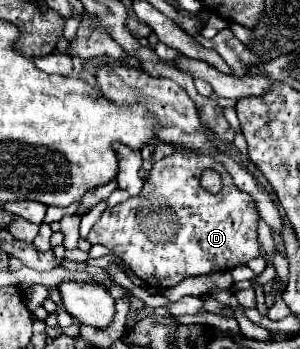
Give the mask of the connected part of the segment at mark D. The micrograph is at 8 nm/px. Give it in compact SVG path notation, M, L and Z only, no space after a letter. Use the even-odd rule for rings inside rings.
M176 150L174 154L156 162L138 196L128 198L114 208L106 208L100 220L92 226L88 242L112 248L114 254L124 260L136 276L140 276L148 286L160 290L172 288L188 276L210 276L214 272L224 272L234 266L246 264L248 260L260 256L258 214L252 196L232 184L232 178L230 174L226 174L222 164L186 150ZM208 168L216 170L222 176L222 190L218 194L210 194L200 184L200 176Z

